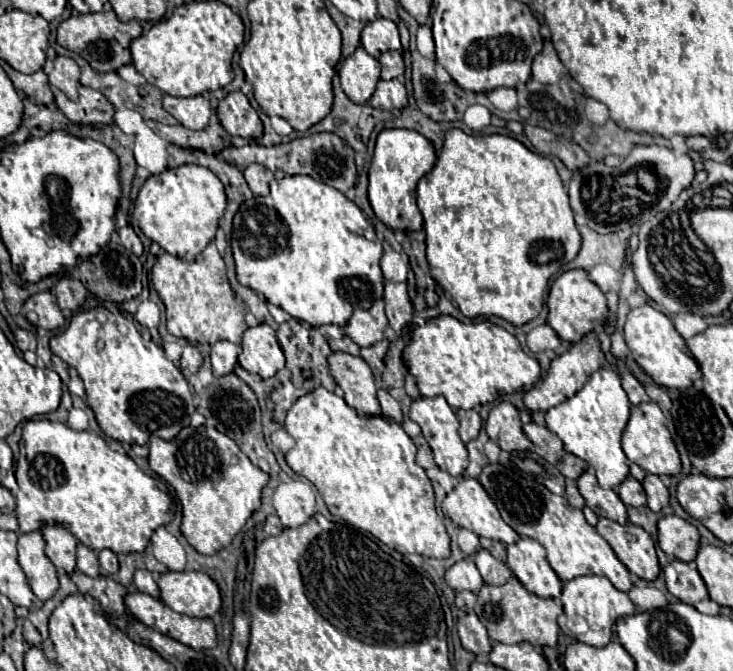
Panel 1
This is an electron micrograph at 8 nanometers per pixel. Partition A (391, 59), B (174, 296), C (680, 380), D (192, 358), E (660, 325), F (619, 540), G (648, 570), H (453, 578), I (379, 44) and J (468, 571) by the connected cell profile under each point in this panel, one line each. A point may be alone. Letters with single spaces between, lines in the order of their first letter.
A
B
C E
D
F G
H J
I

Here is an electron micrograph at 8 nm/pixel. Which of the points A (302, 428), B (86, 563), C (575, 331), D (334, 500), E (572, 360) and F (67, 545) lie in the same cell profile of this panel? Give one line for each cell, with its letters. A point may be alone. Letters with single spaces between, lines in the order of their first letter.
A D
B
C
E
F

